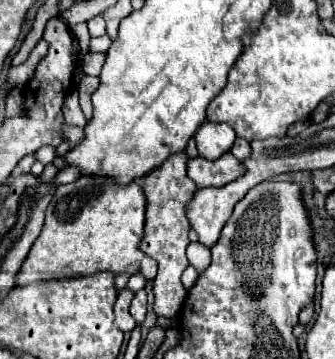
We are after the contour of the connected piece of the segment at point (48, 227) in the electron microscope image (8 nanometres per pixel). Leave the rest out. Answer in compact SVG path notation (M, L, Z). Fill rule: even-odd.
M82 175L68 185L60 185L46 209L44 229L16 277L16 285L92 275L100 269L114 273L142 271L148 281L154 279L158 263L140 249L144 217L146 195L138 181L120 185L106 175Z

